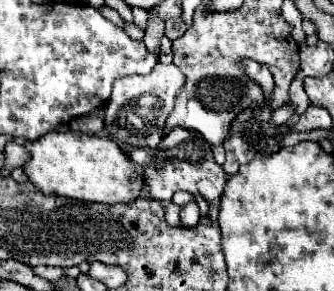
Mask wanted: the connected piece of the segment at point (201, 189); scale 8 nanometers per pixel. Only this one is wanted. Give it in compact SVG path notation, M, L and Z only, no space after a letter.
M174 127L156 149L142 147L130 153L130 159L144 167L146 175L146 187L150 189L150 197L162 203L172 201L172 195L176 191L188 191L188 193L200 193L210 205L220 205L220 197L226 185L226 171L214 163L212 149L198 133L190 133L182 127Z

